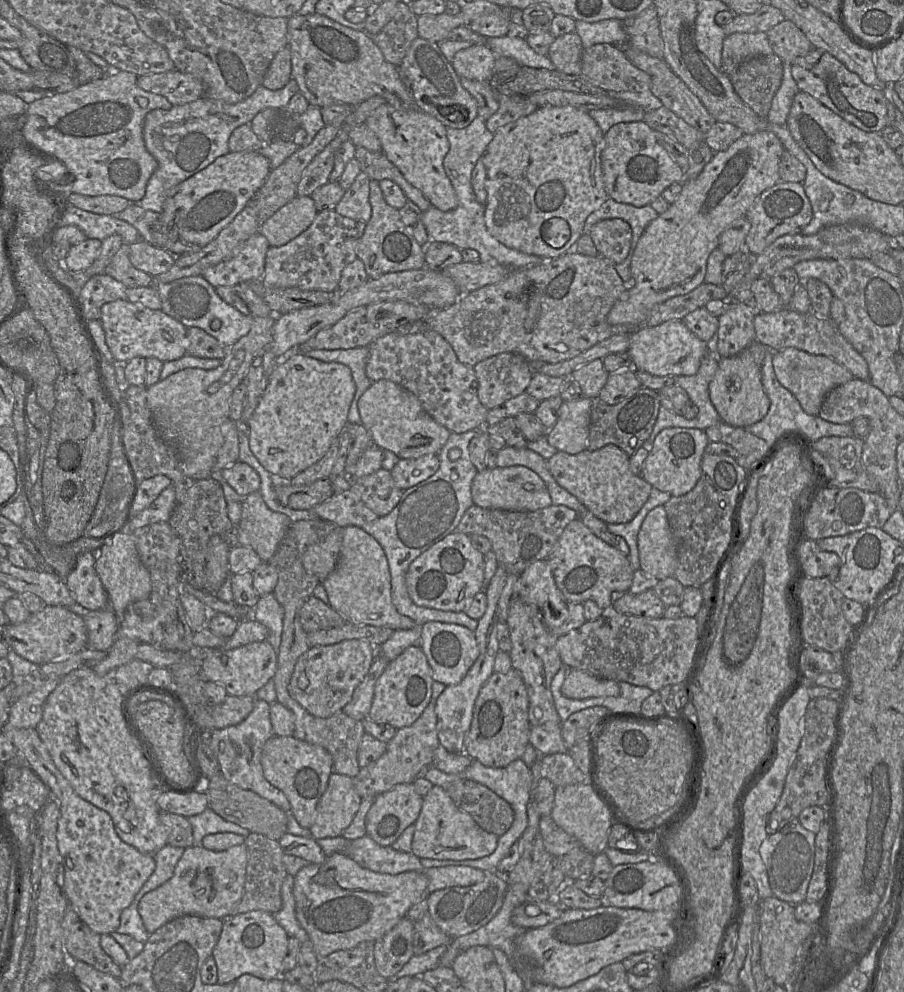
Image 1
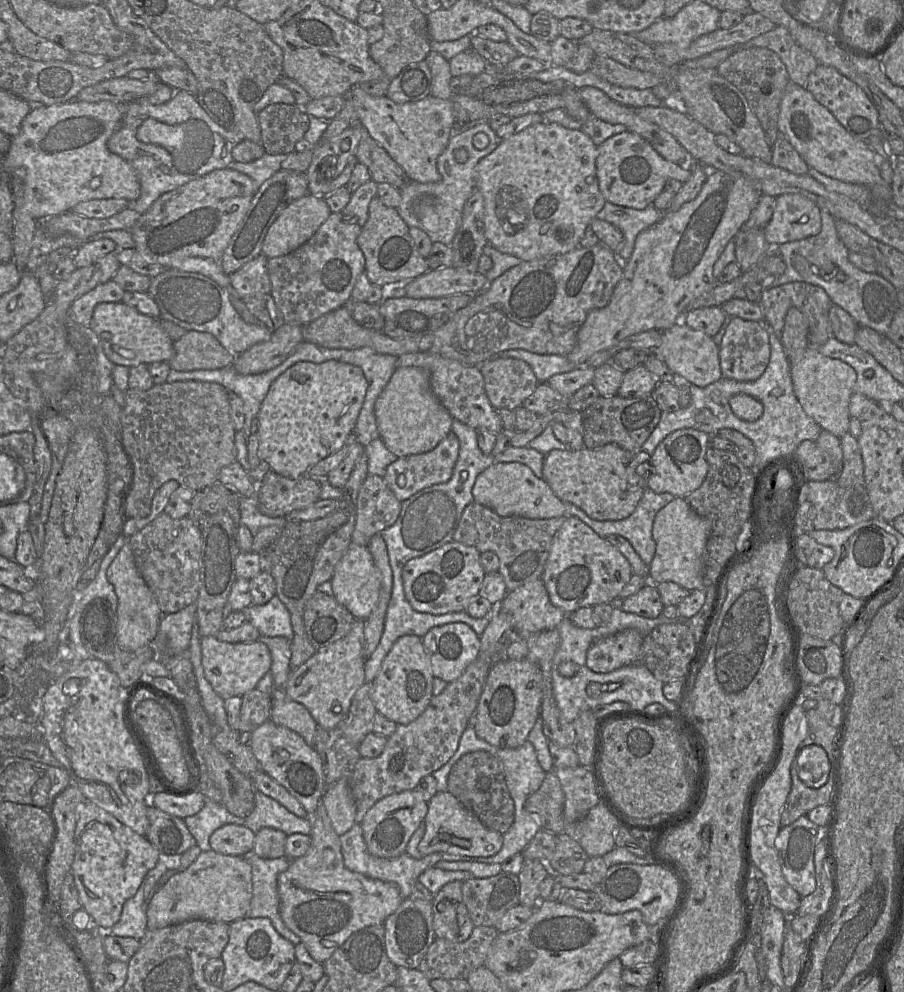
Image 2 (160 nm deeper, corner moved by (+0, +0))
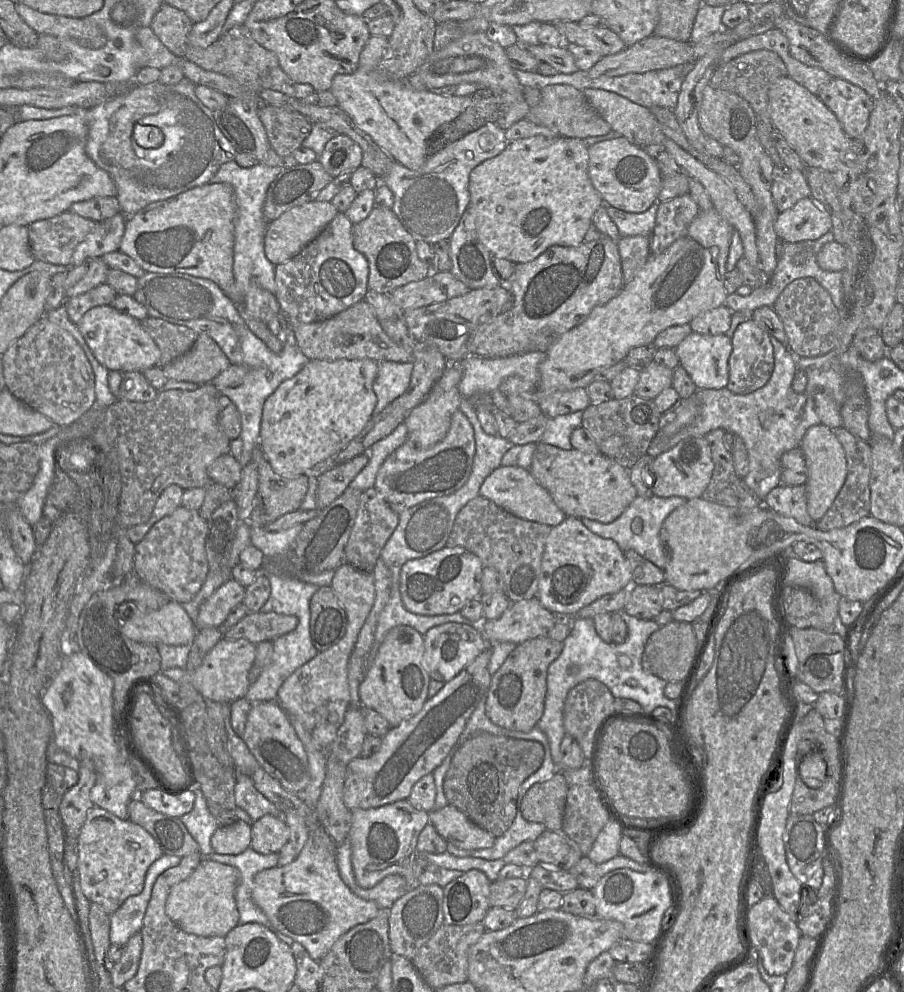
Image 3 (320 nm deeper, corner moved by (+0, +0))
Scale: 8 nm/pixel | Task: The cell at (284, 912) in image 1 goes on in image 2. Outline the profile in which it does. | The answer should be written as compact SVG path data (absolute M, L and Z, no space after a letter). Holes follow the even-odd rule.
M254 853L243 857L251 866L252 877L252 898L246 917L268 918L283 938L293 945L300 943L301 939L286 927L280 916L277 880L288 869L290 861L286 857L262 859Z

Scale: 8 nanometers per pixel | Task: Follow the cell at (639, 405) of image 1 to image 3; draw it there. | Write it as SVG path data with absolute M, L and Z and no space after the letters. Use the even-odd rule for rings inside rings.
M634 394L627 398L590 405L582 413L581 428L591 434L600 453L628 470L647 455L660 427L661 418L654 401Z

